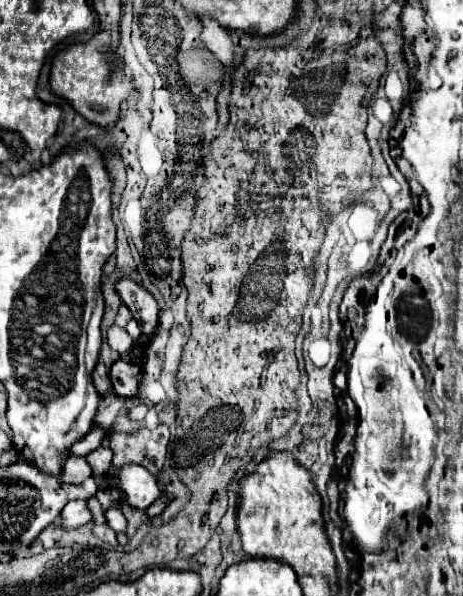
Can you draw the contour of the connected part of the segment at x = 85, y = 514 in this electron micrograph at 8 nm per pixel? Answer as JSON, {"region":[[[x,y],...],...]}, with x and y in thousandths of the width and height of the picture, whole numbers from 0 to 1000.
{"region":[[[164,839],[164,842],[143,846],[130,866],[134,866],[134,886],[151,886],[151,889],[199,876],[194,856],[186,852],[186,839]]]}

